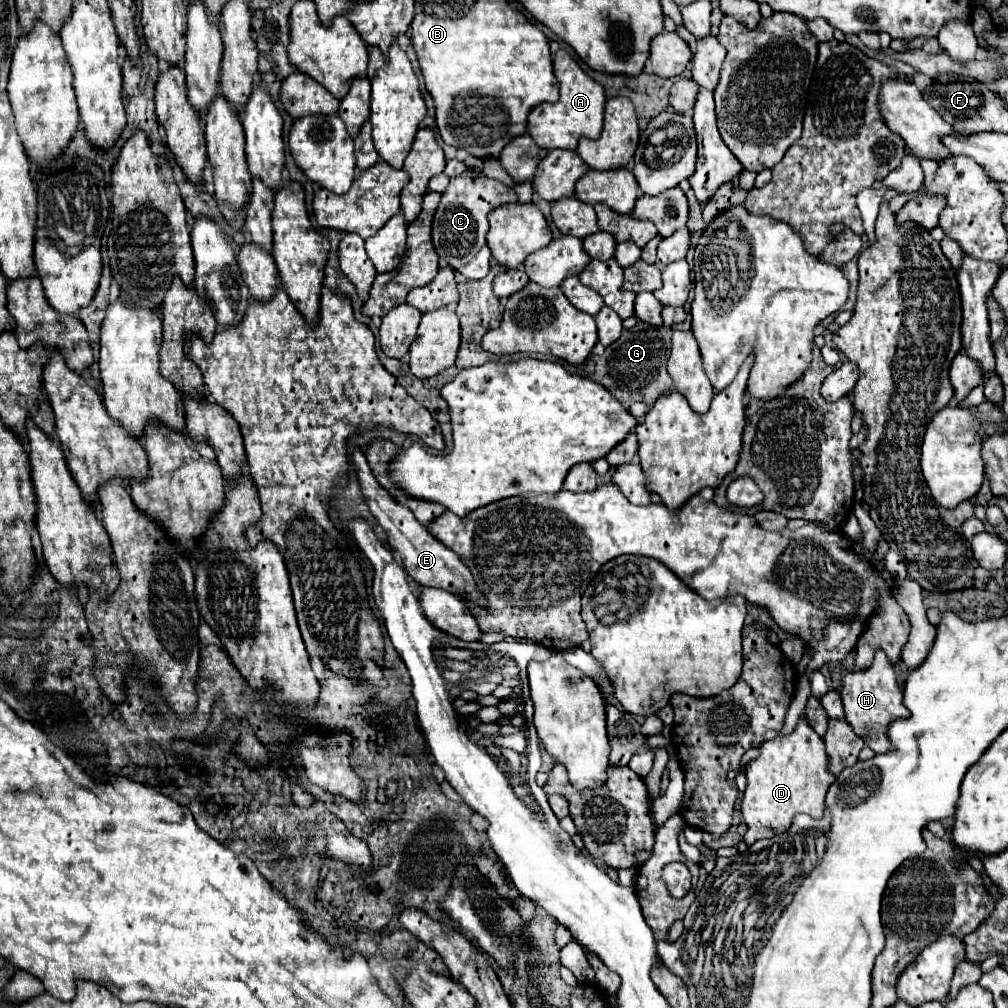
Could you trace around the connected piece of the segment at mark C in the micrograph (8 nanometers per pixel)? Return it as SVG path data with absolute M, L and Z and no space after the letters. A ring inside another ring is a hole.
M466 170L458 178L450 178L448 188L442 194L442 200L436 208L432 222L432 244L440 258L444 258L454 270L470 280L480 280L490 270L490 248L486 244L488 234L488 212L494 208L516 202L512 188L484 176L478 170Z

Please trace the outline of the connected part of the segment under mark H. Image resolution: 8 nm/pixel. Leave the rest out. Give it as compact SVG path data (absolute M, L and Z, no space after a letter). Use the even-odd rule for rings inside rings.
M882 650L876 652L874 664L868 670L854 670L842 678L840 696L844 702L846 722L852 726L854 734L860 736L868 748L876 754L886 754L892 750L892 744L888 740L888 726L898 720L906 718L910 712L902 704L902 688L896 682L896 670L888 662L886 654Z

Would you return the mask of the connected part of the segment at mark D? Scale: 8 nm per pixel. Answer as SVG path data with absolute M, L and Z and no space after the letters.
M800 718L796 730L790 736L780 736L760 746L760 756L746 766L746 790L742 796L742 820L746 824L744 842L752 846L756 840L772 838L788 830L796 814L808 814L822 818L824 798L834 784L834 776L828 772L828 756L824 752L822 738Z

